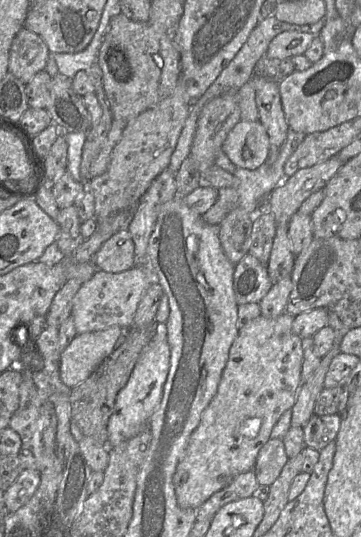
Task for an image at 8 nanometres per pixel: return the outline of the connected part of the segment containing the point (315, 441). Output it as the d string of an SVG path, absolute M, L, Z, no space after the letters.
M338 413L319 416L312 414L304 429L306 446L321 451L328 443L335 440L341 425Z

